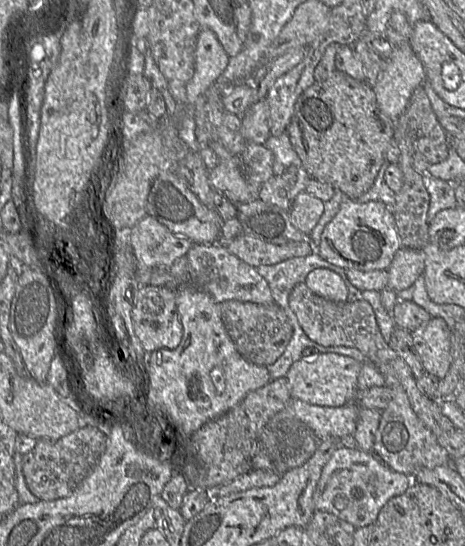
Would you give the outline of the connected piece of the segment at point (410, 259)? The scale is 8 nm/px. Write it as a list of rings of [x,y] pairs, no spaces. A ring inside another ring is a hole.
[[[401,246],[387,268],[388,286],[396,293],[409,288],[423,274],[424,260],[421,249]]]

